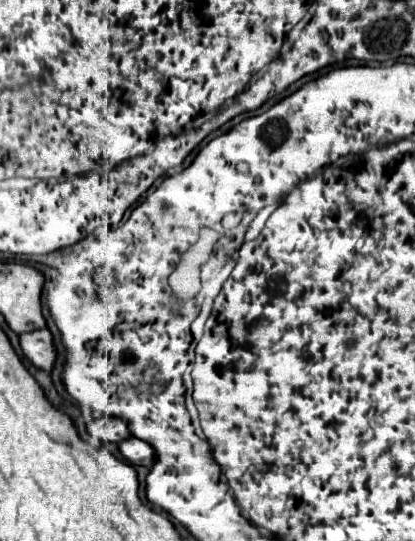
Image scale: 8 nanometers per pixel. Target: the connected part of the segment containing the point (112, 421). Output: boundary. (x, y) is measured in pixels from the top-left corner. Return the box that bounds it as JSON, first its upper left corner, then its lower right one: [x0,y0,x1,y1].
[87,416,129,442]

